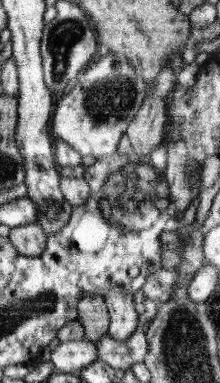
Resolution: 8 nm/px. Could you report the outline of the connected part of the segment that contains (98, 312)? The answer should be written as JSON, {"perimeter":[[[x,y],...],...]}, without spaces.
{"perimeter":[[[85,295],[78,304],[78,321],[82,324],[86,339],[91,342],[99,341],[103,335],[107,335],[110,323],[108,306],[102,295]]]}

